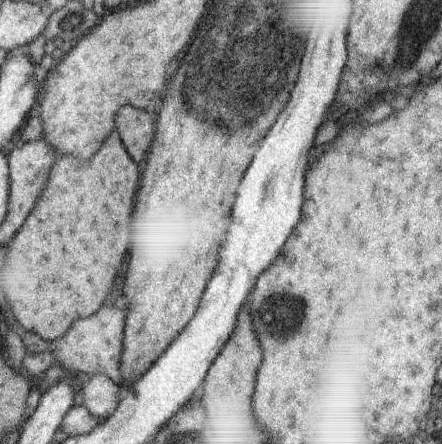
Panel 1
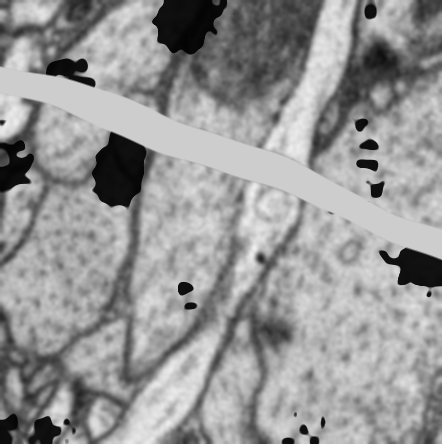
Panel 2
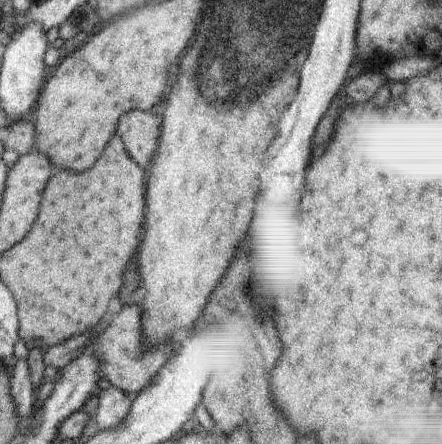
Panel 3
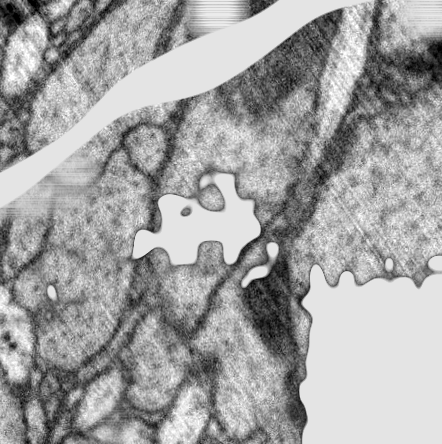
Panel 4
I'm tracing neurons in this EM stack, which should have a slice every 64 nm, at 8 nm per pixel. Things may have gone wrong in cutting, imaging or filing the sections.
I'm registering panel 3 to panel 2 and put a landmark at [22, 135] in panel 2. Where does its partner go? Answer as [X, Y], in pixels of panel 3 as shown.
[28, 117]

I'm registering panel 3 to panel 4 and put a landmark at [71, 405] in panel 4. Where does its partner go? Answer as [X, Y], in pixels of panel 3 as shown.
[57, 384]

